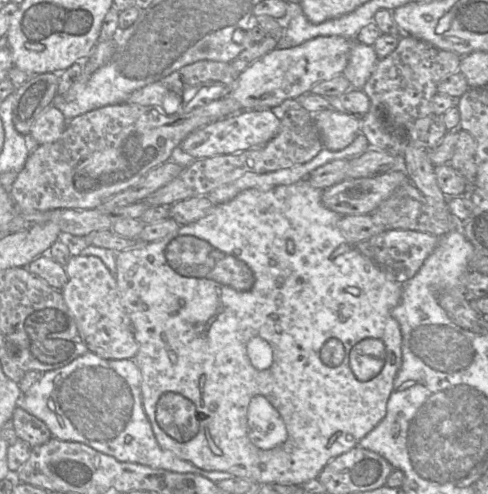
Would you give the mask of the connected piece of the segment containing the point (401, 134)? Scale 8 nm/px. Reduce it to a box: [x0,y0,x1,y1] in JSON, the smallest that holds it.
[360,34,462,160]

